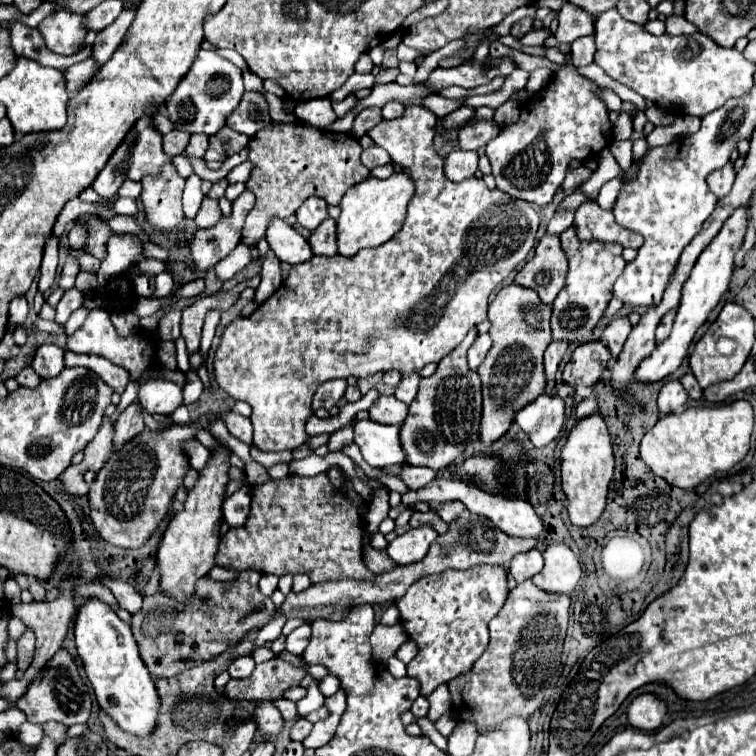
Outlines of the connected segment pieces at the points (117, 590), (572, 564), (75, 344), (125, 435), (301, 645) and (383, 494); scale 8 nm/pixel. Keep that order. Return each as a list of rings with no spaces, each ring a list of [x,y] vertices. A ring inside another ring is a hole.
[[[104,578],[102,584],[106,584],[110,588],[110,592],[116,596],[118,606],[128,610],[130,614],[136,614],[142,610],[142,594],[138,594],[130,584],[112,580],[112,578]]]
[[[552,544],[544,552],[544,568],[532,582],[548,594],[572,594],[582,578],[576,554],[566,544]]]
[[[100,308],[90,310],[86,322],[72,336],[68,336],[68,350],[82,352],[82,354],[98,354],[98,356],[126,368],[132,378],[138,378],[144,370],[148,370],[152,366],[152,354],[156,354],[156,346],[152,346],[150,338],[144,332],[132,334],[128,338],[118,336],[118,332],[114,330],[114,326],[110,322],[108,312],[100,310]]]
[[[134,400],[116,420],[116,432],[114,432],[114,450],[118,450],[118,446],[124,446],[124,442],[132,440],[136,434],[140,434],[146,424],[144,424],[144,408],[140,404],[140,400]]]
[[[304,624],[304,626],[296,628],[294,632],[290,632],[290,634],[286,636],[286,650],[288,650],[290,654],[302,656],[304,648],[308,646],[308,642],[310,642],[310,626]]]
[[[376,490],[374,492],[374,500],[370,502],[370,510],[366,514],[366,530],[378,532],[378,524],[388,516],[388,490]]]

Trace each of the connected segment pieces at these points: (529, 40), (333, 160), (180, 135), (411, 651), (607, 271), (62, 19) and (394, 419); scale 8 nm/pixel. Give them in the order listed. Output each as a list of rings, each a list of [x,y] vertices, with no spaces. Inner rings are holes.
[[[531,30],[529,33],[527,33],[525,36],[519,39],[519,41],[523,45],[527,46],[542,46],[544,44],[545,39],[552,36],[553,33],[549,30]]]
[[[270,122],[250,138],[246,148],[248,162],[254,164],[246,182],[246,190],[256,194],[256,204],[248,212],[246,224],[242,228],[242,242],[250,248],[256,246],[260,238],[264,238],[268,218],[292,216],[300,204],[314,194],[324,198],[328,204],[340,204],[344,192],[350,186],[370,176],[370,170],[360,162],[362,146],[356,138],[346,136],[336,140],[336,136],[310,124]]]
[[[172,130],[164,136],[164,150],[168,150],[168,154],[172,154],[172,156],[178,156],[188,146],[188,140],[190,140],[190,136],[186,132]]]
[[[408,640],[408,642],[404,642],[398,650],[396,650],[396,654],[394,654],[398,660],[402,660],[404,664],[408,664],[414,656],[416,656],[416,646],[412,646],[412,640]]]
[[[568,228],[560,236],[562,248],[568,256],[568,276],[566,286],[560,290],[560,294],[554,300],[552,308],[552,340],[564,340],[564,342],[580,342],[588,338],[594,330],[594,326],[600,322],[604,308],[608,306],[612,298],[612,286],[620,272],[624,270],[626,262],[622,258],[622,246],[608,244],[608,242],[582,242],[576,240],[576,232]]]
[[[70,10],[52,12],[38,24],[38,30],[46,40],[46,46],[62,56],[78,54],[84,48],[84,38],[88,34],[84,26],[84,14]]]
[[[380,396],[368,412],[370,420],[378,424],[402,424],[408,414],[408,404],[400,402],[396,396]]]

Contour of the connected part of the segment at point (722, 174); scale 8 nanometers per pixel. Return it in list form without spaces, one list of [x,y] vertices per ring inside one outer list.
[[[728,164],[728,166],[724,166],[724,170],[716,170],[716,174],[708,176],[708,186],[710,186],[712,194],[716,194],[718,200],[728,196],[730,188],[732,188],[732,182],[734,182],[732,164]]]

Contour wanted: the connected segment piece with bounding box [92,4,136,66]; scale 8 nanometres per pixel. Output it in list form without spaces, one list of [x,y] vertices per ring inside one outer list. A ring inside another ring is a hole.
[[[136,4],[124,6],[122,12],[120,12],[120,16],[118,16],[106,30],[102,30],[102,32],[98,34],[98,38],[94,40],[94,52],[92,52],[92,56],[98,60],[100,66],[102,66],[102,64],[112,56],[112,52],[120,46],[120,42],[122,42],[126,30],[130,28],[134,16],[136,16]]]

